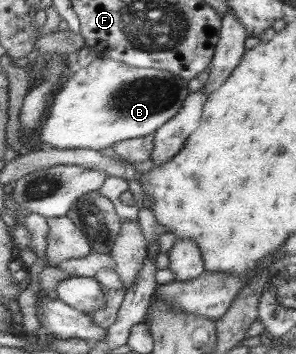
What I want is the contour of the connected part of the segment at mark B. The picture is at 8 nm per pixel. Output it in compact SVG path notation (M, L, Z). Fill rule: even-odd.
M96 58L86 67L76 67L73 71L73 76L68 79L62 89L54 94L51 107L48 109L47 117L44 118L42 128L40 128L39 131L39 142L48 143L48 145L52 145L54 149L94 149L100 151L100 149L117 144L118 141L144 137L153 134L162 124L168 123L173 116L176 116L188 93L187 81L184 81L184 79L180 77L176 77L174 73L154 68L135 68L134 66L129 66L125 62L116 61L112 58Z

